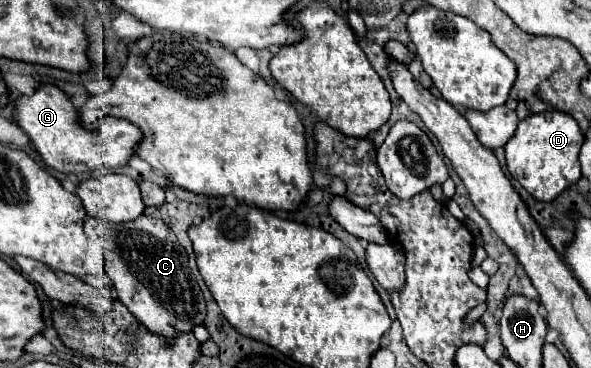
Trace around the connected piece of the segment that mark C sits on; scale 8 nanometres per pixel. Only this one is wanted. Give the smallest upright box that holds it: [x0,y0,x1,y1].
[85,214,205,340]

